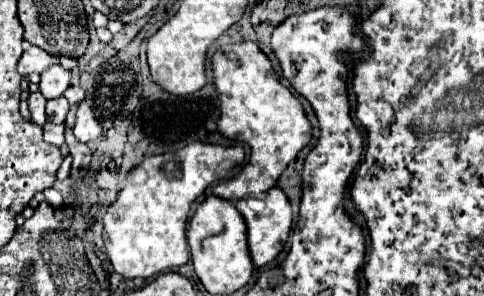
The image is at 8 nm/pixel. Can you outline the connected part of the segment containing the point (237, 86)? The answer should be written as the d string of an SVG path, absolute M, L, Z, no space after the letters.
M232 43L216 49L212 55L212 75L220 99L218 133L250 147L250 161L244 169L236 177L218 183L212 193L228 201L264 193L276 185L280 173L300 149L312 141L310 121L306 119L300 101L278 81L276 71L270 67L270 59L256 43Z

